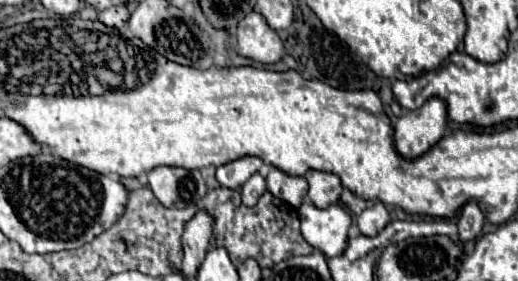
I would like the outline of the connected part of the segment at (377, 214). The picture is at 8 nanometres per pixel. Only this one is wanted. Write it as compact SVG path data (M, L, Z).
M376 202L372 208L366 208L360 216L358 216L358 228L362 234L366 236L376 236L388 222L390 222L390 214L384 208L382 202Z

